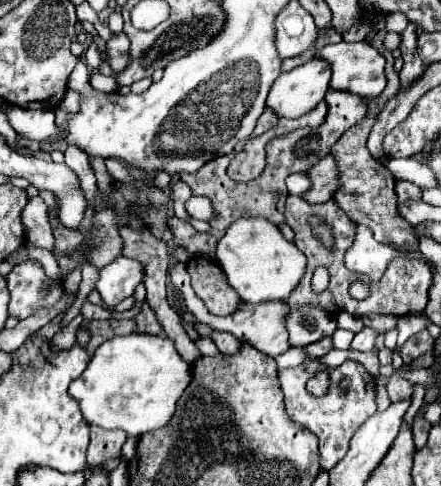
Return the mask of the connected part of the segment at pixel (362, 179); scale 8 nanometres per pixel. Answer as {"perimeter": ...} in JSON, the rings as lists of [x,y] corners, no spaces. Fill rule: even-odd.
{"perimeter":[[[364,118],[360,124],[344,132],[344,136],[334,144],[332,156],[336,158],[340,172],[340,188],[334,194],[334,200],[350,216],[352,222],[368,226],[378,242],[394,246],[398,250],[416,252],[418,236],[414,232],[414,226],[398,214],[398,204],[394,196],[394,176],[390,176],[390,170],[382,162],[372,160],[366,148],[366,136],[370,134],[372,126],[374,118]]]}

